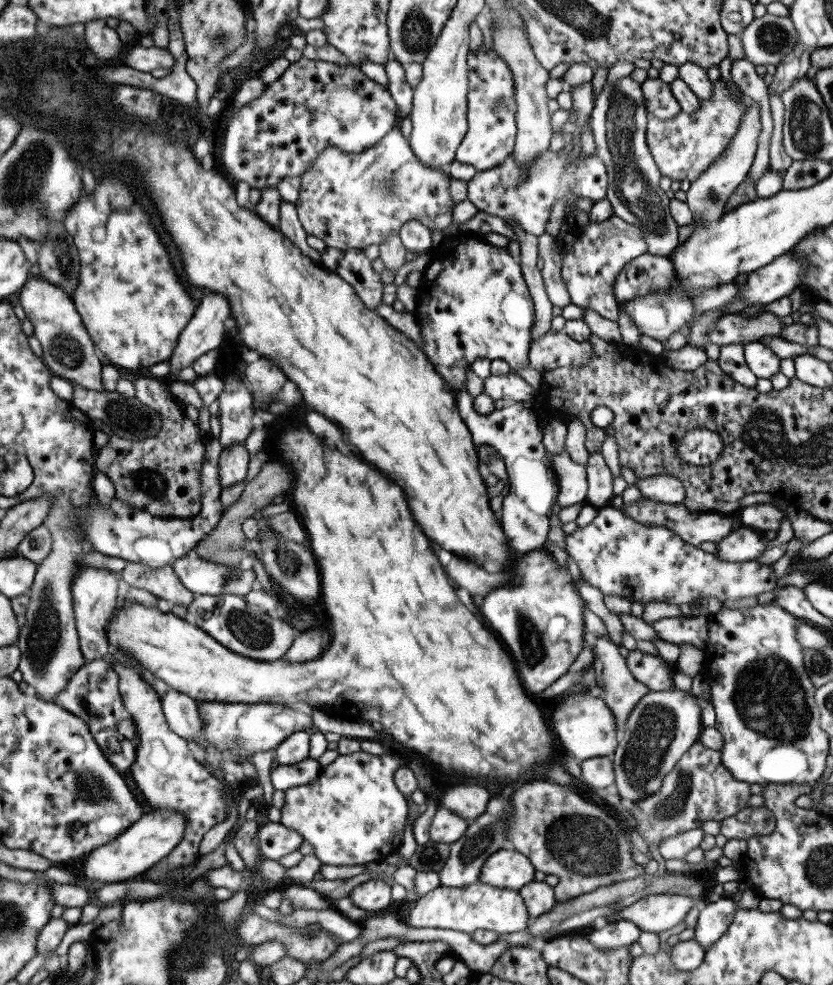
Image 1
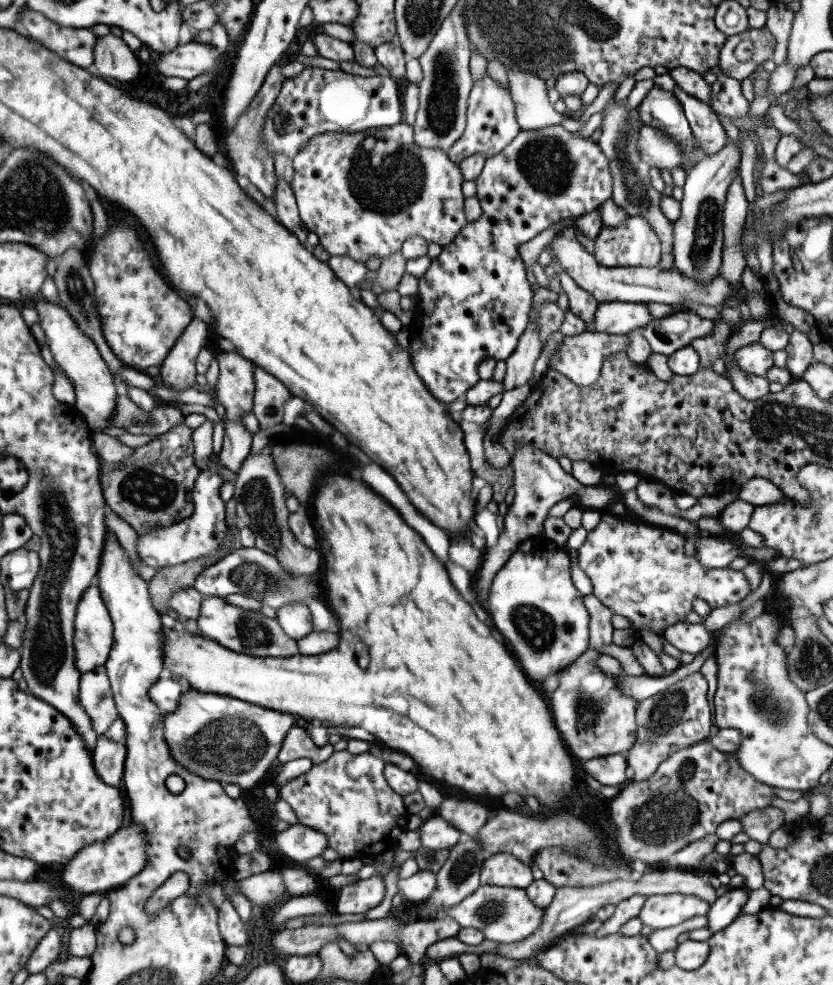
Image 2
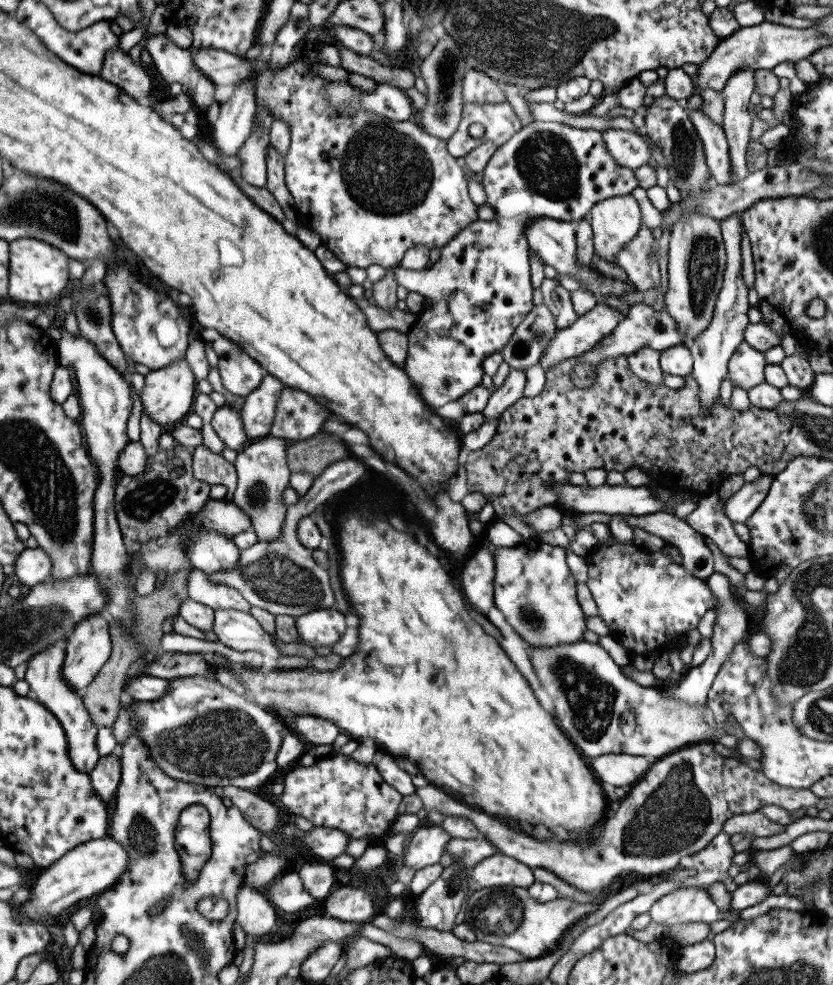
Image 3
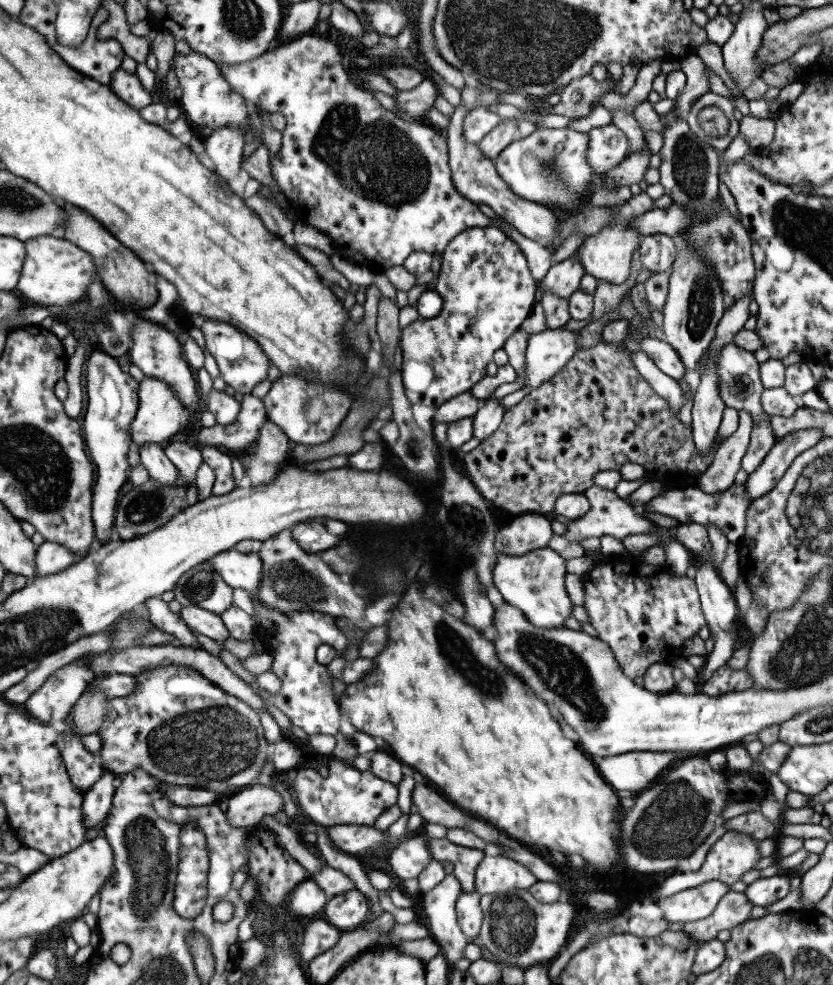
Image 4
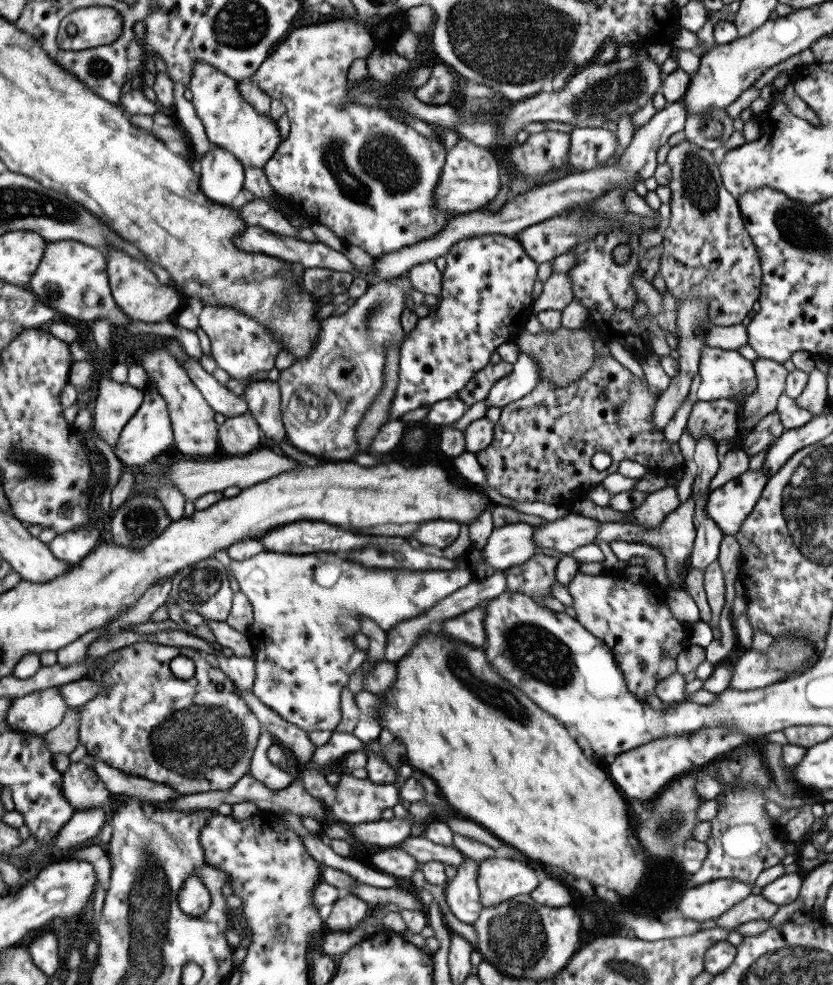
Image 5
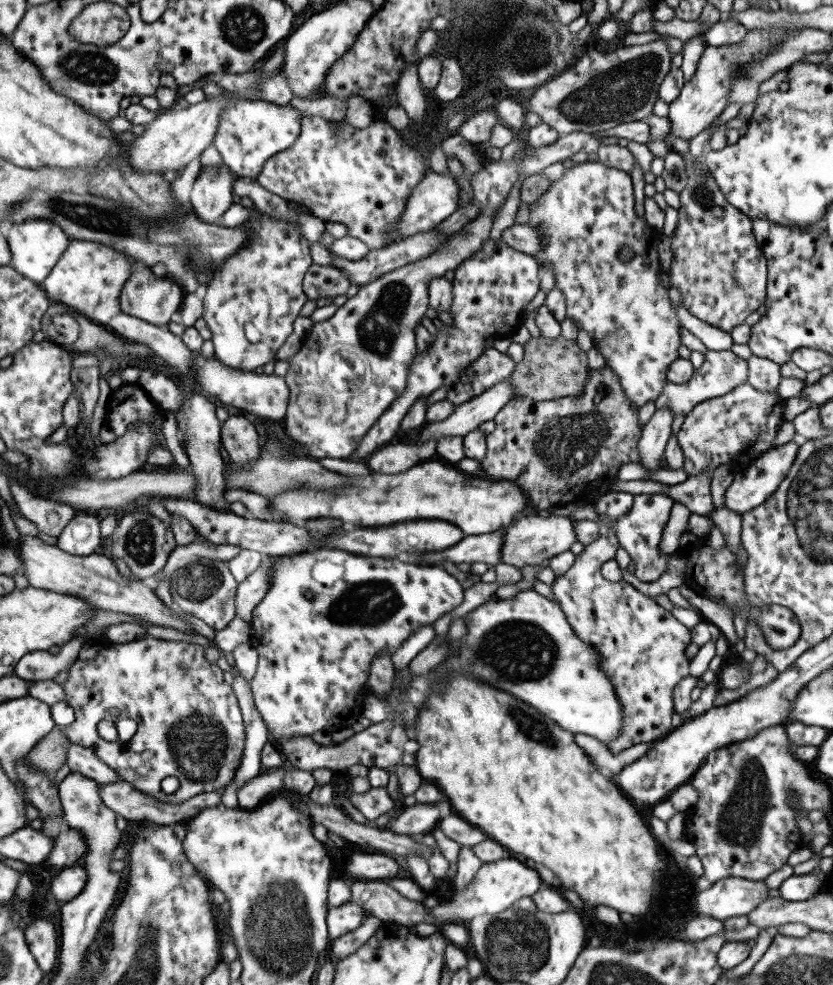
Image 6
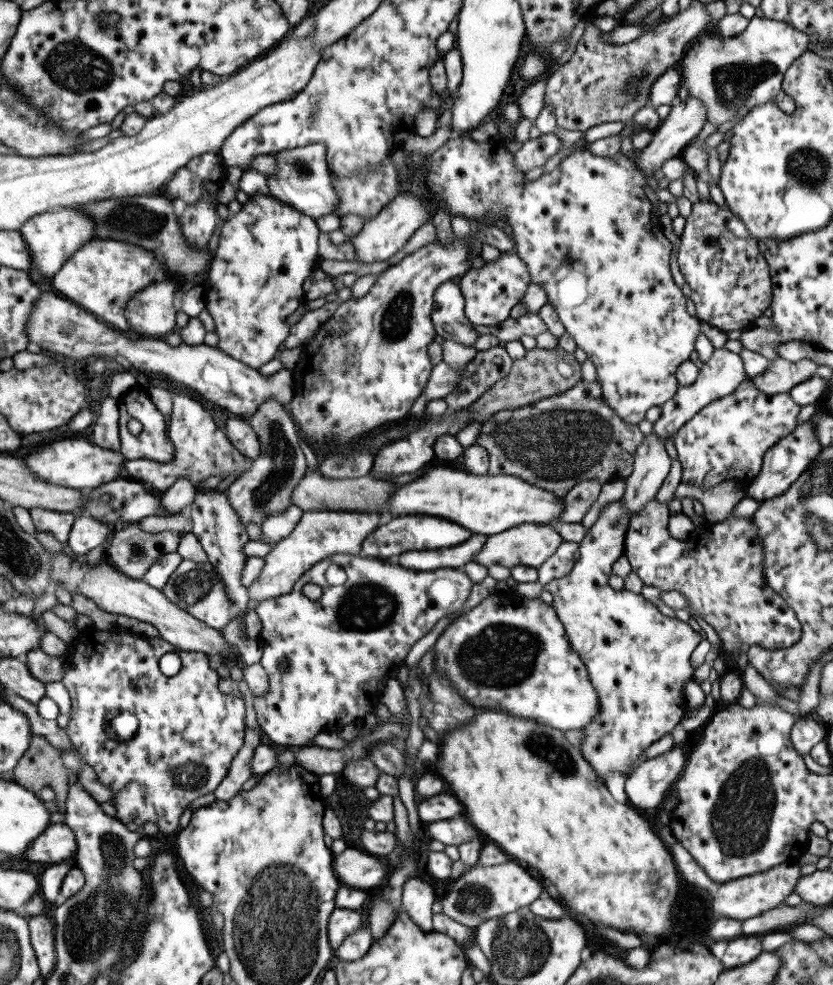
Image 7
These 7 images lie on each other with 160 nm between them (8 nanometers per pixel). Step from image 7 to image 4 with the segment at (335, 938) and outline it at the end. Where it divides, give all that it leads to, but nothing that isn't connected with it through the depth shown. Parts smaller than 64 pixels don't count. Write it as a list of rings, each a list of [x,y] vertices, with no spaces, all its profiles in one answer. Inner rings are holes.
[[[357,889],[331,897],[323,907],[324,920],[342,932],[367,922],[369,912],[366,896]]]

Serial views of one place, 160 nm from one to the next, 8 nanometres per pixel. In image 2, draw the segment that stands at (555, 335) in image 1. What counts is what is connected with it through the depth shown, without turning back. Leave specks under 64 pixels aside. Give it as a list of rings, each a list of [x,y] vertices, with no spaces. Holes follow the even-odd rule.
[[[591,330],[565,337],[557,345],[558,350],[549,359],[549,368],[567,377],[576,386],[589,386],[597,380],[606,357],[627,349],[627,335],[605,334]]]

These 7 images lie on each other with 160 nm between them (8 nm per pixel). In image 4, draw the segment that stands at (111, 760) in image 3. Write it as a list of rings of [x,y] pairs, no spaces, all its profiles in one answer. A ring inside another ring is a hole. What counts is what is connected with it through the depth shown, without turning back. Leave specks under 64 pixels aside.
[[[103,770],[99,780],[83,794],[81,805],[83,825],[92,829],[109,812],[113,791],[117,787],[118,777],[111,771]]]

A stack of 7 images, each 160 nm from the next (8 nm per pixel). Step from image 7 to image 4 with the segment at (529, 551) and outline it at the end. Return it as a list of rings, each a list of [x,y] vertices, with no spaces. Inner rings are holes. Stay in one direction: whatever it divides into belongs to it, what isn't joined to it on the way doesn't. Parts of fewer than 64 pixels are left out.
[[[592,485],[581,494],[588,500],[590,509],[583,516],[567,523],[563,536],[571,542],[577,543],[582,538],[591,538],[591,536],[599,538],[605,535],[613,536],[613,538],[621,541],[628,534],[651,534],[659,528],[648,518],[643,518],[640,513],[637,513],[631,503],[620,499],[611,490],[604,490]]]

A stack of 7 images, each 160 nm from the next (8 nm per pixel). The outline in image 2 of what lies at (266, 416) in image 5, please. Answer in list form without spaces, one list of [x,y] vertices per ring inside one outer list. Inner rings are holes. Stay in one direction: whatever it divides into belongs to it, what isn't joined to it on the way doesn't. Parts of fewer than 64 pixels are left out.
[[[249,453],[237,469],[233,485],[235,516],[239,526],[248,528],[254,534],[253,547],[272,554],[280,562],[279,570],[285,569],[290,575],[313,576],[322,564],[316,547],[299,544],[289,530],[287,519],[290,515],[285,507],[285,490],[273,462],[273,453]]]

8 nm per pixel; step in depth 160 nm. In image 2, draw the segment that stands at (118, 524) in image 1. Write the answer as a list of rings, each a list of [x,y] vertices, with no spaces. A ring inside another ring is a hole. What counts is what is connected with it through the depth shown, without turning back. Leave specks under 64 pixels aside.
[[[212,452],[210,464],[205,470],[198,472],[192,489],[193,510],[187,518],[182,518],[169,526],[158,526],[149,532],[138,534],[136,540],[137,554],[143,564],[155,568],[181,564],[199,556],[215,556],[222,548],[226,537],[226,523],[224,521],[224,502],[219,498],[219,492],[225,486],[216,472],[219,464],[217,454]]]

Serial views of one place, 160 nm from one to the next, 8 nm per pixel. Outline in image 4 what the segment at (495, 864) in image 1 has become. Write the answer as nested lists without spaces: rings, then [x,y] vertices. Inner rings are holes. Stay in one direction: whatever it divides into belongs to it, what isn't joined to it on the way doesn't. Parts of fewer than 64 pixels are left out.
[[[485,853],[474,872],[474,890],[480,895],[509,893],[515,888],[528,890],[528,888],[533,886],[533,883],[537,881],[528,868],[500,854]]]

